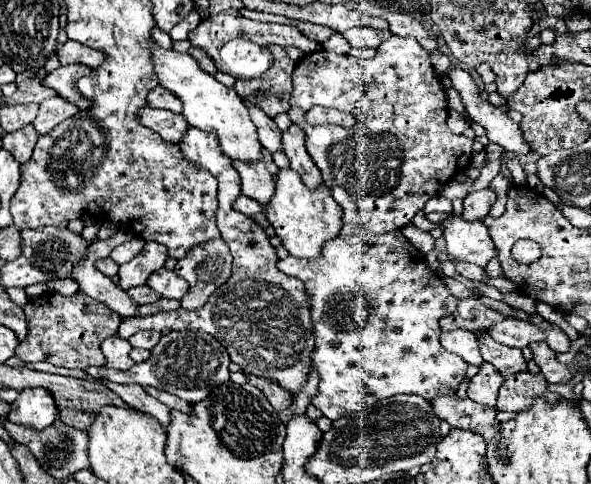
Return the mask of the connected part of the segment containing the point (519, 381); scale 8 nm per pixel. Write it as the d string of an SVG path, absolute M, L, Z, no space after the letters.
M530 371L508 377L498 393L498 409L500 411L526 411L532 407L536 397L544 397L550 403L556 403L560 393L548 389L548 383L542 373L532 375Z

